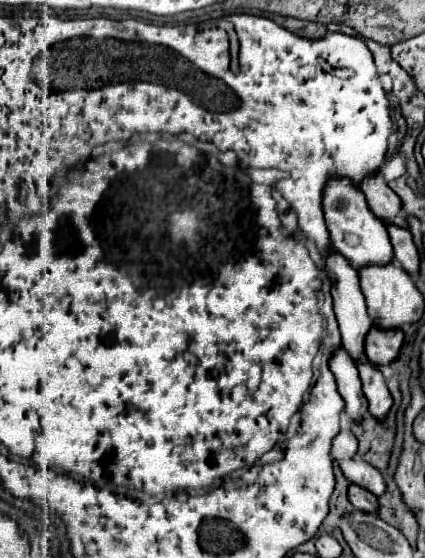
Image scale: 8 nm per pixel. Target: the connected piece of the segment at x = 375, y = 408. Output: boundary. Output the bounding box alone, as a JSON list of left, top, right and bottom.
[358,357,392,419]

